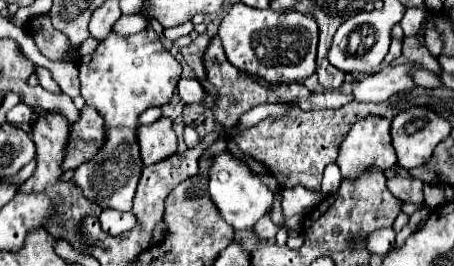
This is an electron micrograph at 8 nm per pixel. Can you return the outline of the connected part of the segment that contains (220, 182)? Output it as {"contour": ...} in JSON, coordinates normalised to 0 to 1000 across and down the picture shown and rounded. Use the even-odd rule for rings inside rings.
{"contour":[[[487,575],[482,590],[469,598],[465,643],[460,643],[460,733],[469,763],[482,778],[491,823],[504,846],[513,846],[522,868],[562,853],[562,838],[575,816],[584,816],[601,771],[601,726],[584,695],[575,695],[575,680],[562,673],[531,605],[522,605],[500,575]]]}

